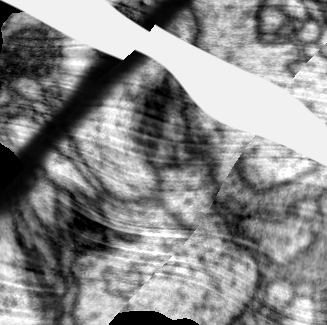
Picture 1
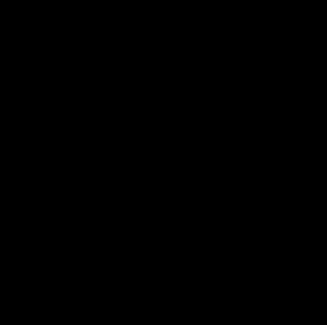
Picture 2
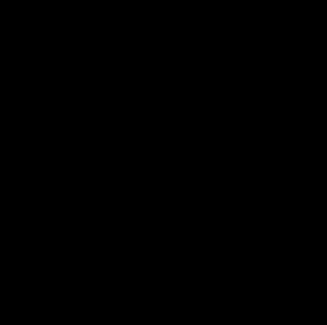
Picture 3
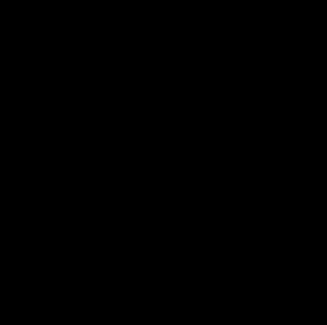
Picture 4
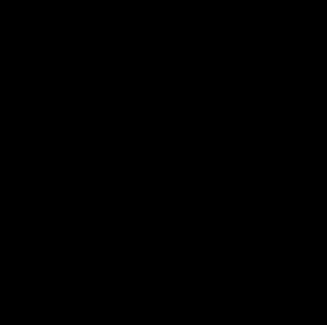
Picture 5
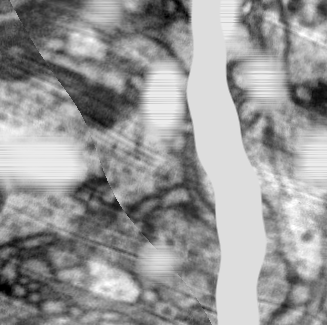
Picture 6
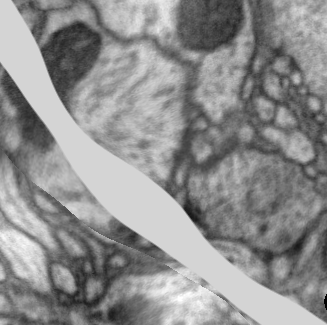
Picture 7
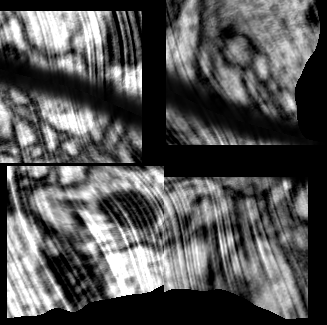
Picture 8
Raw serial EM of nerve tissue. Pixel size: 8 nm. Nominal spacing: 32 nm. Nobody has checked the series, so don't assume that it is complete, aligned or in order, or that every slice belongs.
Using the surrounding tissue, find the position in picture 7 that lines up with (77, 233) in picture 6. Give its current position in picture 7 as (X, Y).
(241, 117)

